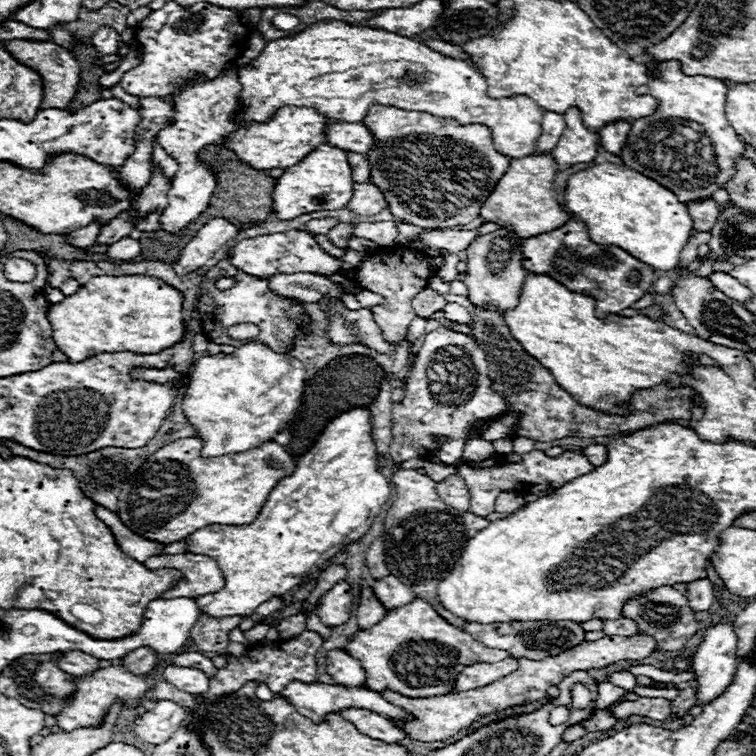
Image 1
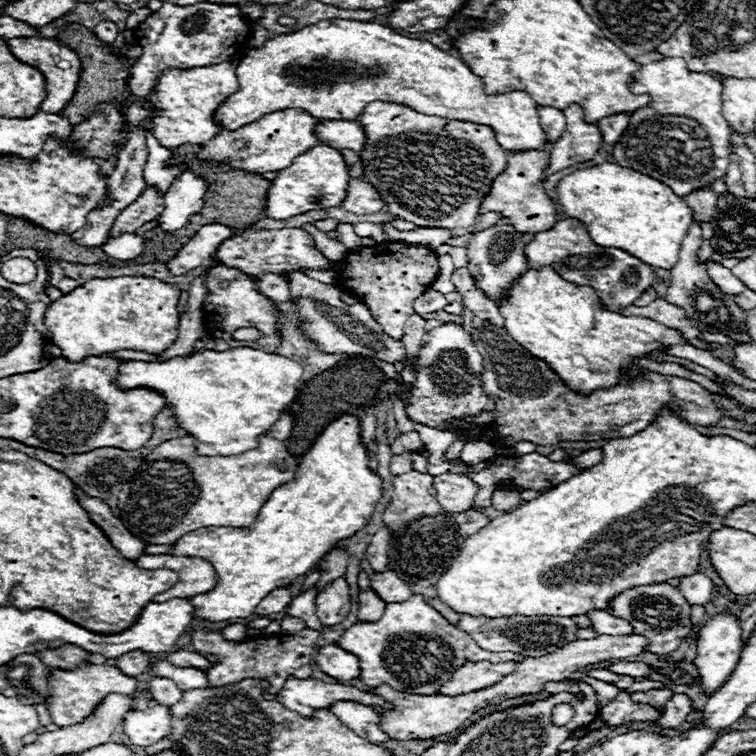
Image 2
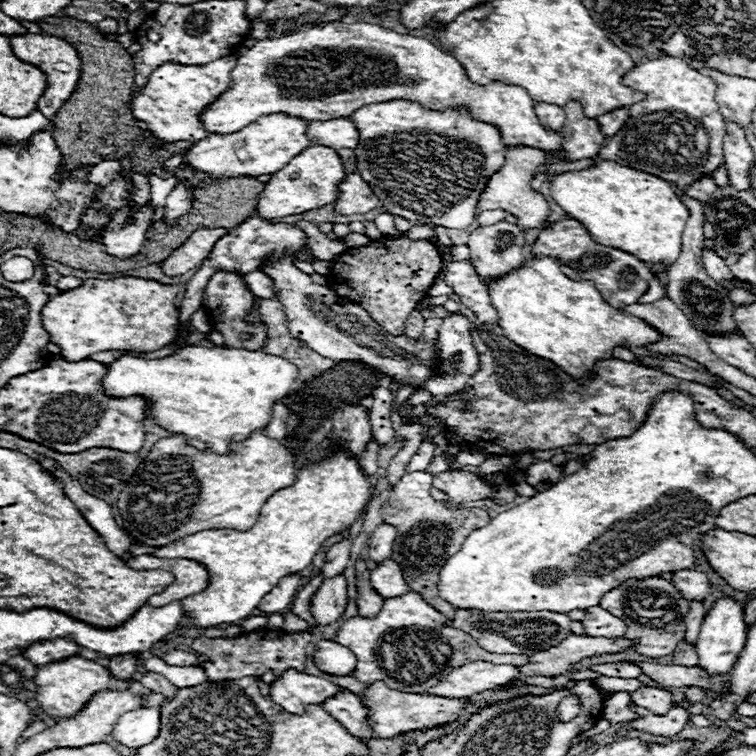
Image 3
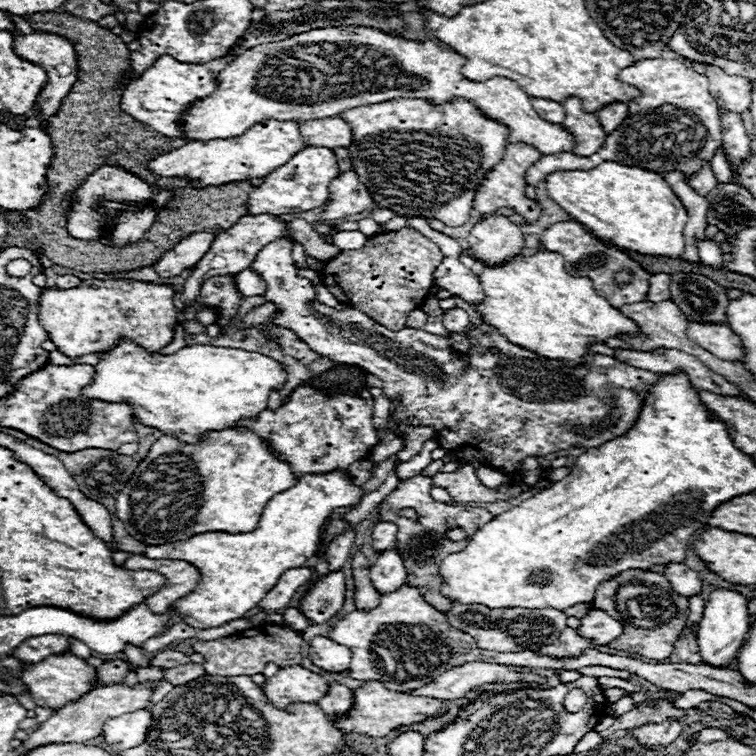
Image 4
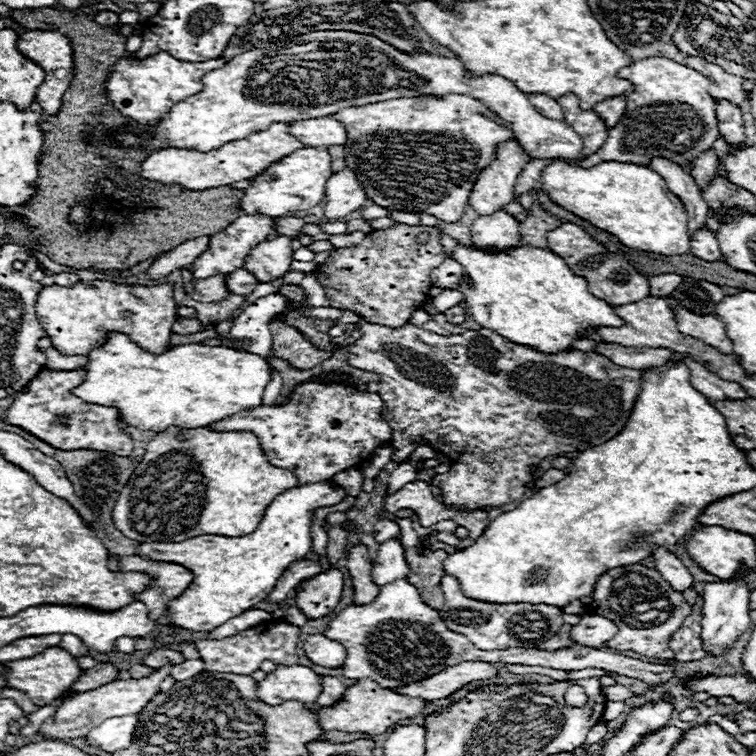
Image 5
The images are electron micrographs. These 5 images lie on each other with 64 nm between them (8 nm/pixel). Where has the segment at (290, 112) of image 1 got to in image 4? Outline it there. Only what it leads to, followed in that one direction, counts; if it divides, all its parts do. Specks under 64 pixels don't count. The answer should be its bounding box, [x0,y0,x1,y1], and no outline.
[148,120,306,188]

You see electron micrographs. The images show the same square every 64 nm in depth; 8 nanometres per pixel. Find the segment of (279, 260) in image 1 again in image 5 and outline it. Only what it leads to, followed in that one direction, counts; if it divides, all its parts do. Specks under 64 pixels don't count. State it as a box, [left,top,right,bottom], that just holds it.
[190,216,274,280]

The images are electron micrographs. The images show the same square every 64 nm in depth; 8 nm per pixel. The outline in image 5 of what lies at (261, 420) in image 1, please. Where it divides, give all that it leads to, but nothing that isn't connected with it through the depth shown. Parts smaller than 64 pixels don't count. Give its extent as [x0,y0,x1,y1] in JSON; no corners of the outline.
[72,332,270,432]

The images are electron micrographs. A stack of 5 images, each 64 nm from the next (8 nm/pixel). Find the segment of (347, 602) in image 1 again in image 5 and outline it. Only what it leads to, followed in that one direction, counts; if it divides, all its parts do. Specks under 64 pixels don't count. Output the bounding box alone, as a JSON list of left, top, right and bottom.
[294,568,344,618]

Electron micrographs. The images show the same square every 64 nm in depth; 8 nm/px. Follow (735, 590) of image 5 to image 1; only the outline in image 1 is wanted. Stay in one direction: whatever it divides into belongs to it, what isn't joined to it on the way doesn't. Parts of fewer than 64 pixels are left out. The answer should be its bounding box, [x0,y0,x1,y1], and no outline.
[692,622,740,704]

